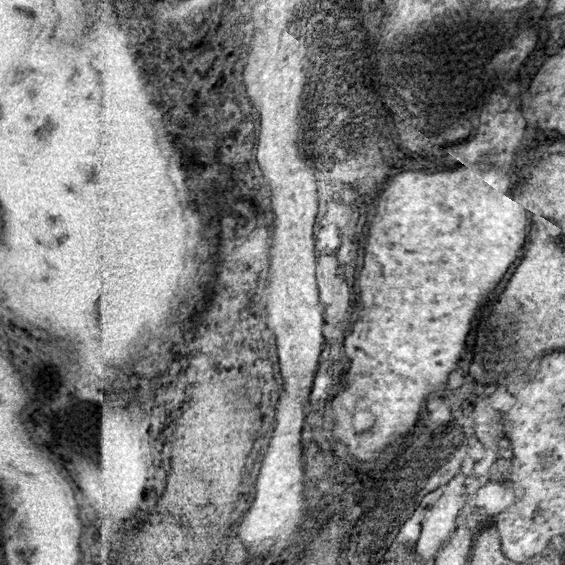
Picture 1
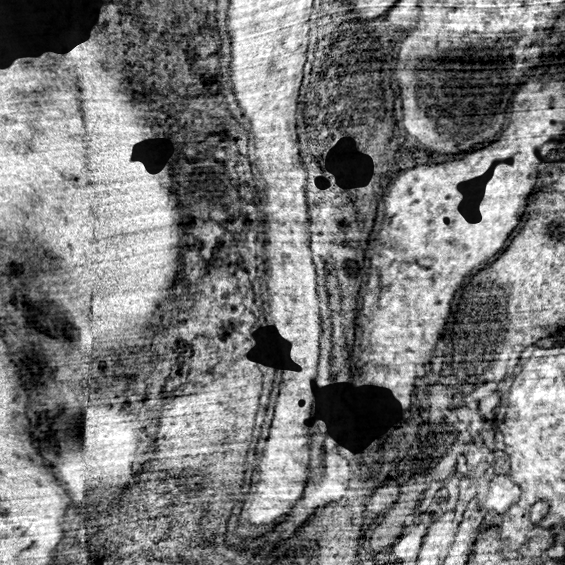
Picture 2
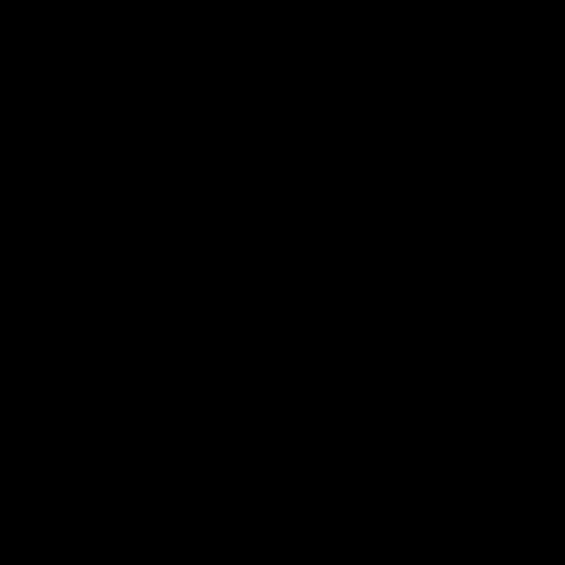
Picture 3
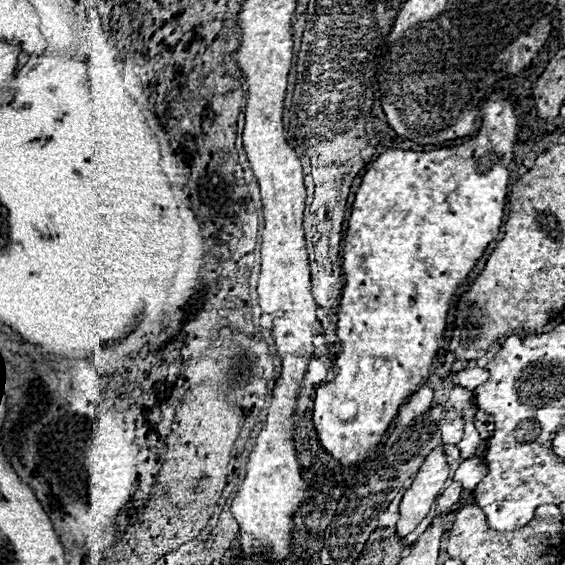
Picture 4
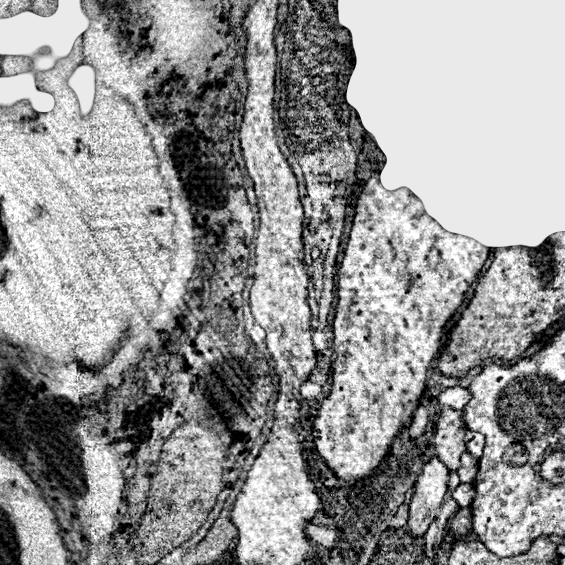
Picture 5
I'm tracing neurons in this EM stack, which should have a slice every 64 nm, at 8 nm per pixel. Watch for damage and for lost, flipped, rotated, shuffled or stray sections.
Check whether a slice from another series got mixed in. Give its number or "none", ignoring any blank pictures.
none

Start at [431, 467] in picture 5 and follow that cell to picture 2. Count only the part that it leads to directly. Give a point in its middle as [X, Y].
[442, 536]

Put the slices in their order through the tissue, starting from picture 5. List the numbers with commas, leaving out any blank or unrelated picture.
5, 4, 1, 2

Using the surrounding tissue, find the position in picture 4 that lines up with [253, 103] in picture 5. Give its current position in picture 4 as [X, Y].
[256, 95]

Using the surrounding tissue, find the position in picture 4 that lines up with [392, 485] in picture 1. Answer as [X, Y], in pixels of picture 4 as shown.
[372, 476]

